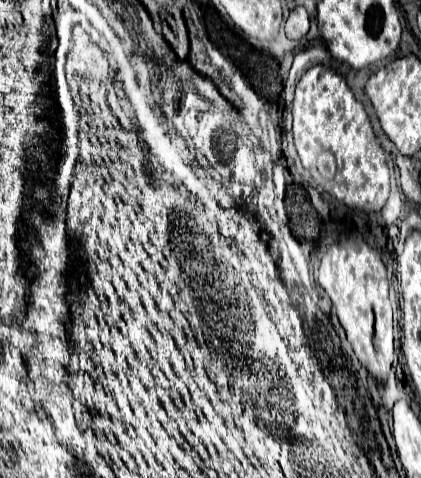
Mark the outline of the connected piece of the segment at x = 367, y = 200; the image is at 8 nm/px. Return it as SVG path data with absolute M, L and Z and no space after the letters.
M322 64L310 68L294 94L294 146L302 166L336 200L364 212L378 212L390 194L390 172L384 150L376 144L364 106L354 98L346 80Z

